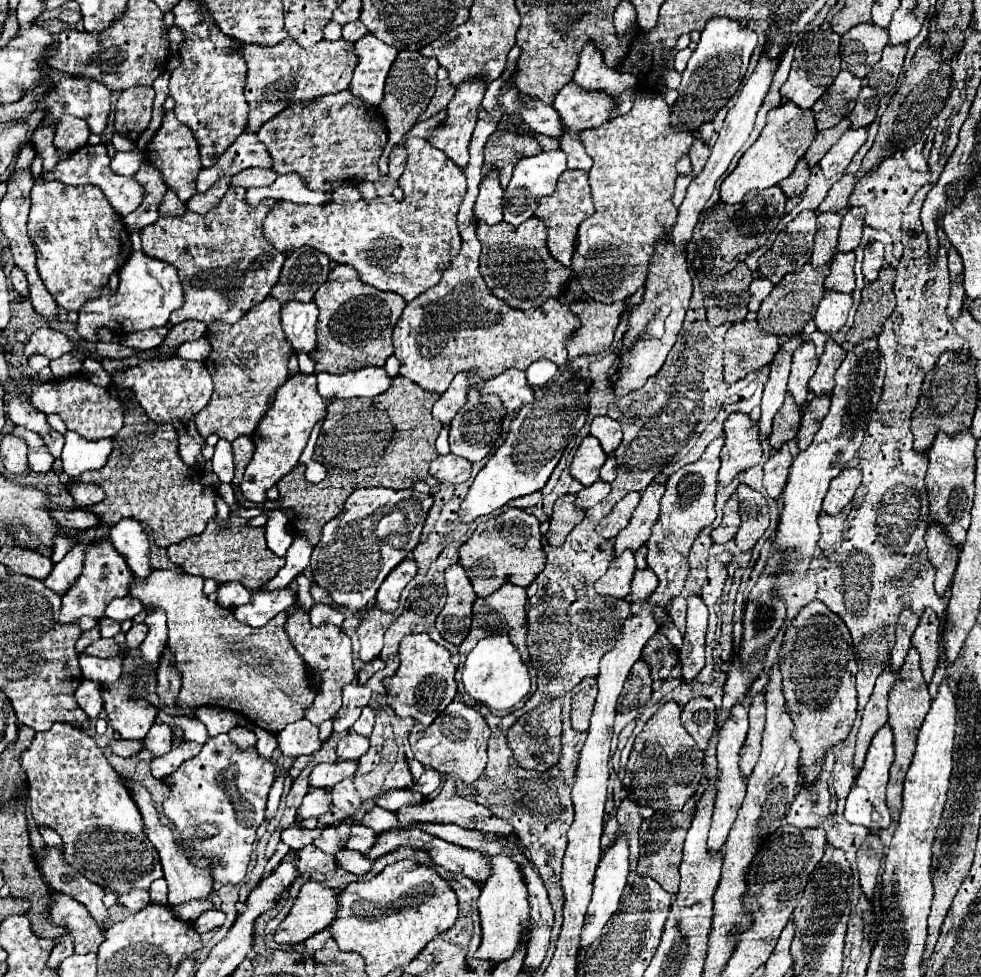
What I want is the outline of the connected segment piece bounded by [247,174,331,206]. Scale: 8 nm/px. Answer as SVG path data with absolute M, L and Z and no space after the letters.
M285 174L279 176L271 186L265 188L249 188L247 190L247 202L251 206L257 206L263 198L275 198L275 200L287 200L295 204L313 204L323 206L331 202L331 196L325 192L313 192L309 190L299 174Z

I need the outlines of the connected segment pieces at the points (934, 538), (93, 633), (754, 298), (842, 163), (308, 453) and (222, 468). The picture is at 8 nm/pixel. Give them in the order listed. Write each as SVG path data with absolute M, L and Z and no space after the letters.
M935 522L929 524L925 540L927 540L929 562L935 568L935 590L937 590L939 596L945 596L949 586L951 586L953 572L957 568L957 554L959 554L959 550L947 540L945 532Z
M99 624L95 626L95 628L91 628L91 630L87 630L87 632L83 632L81 634L81 638L77 640L77 650L79 650L79 654L91 644L91 642L95 642L95 640L99 640L99 636L101 636L101 630L99 630Z
M753 280L751 282L751 300L749 300L749 310L757 312L759 304L767 298L767 294L773 290L773 284L769 280Z
M849 128L849 130L839 138L839 142L837 142L837 144L823 156L823 160L819 162L823 174L825 174L827 178L831 178L831 176L835 176L835 174L841 174L841 172L849 166L849 162L851 162L853 156L857 154L857 150L865 144L865 140L867 140L867 128L857 128L857 130Z
M320 420L314 426L314 428L311 432L311 435L309 437L307 446L303 450L297 465L299 465L299 464L307 465L308 463L310 463L312 461L312 456L313 456L313 452L315 449L315 444L316 444L319 434L321 433L321 426L323 425L323 422L324 422L324 420Z
M219 440L215 446L213 454L213 472L219 476L221 482L231 482L233 478L233 454L231 454L231 444L227 440Z

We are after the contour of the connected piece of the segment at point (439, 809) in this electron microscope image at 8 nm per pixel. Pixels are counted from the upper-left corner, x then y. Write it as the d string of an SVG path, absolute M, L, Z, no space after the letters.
M447 778L439 796L433 798L433 800L427 800L419 806L407 806L403 810L397 812L397 818L399 822L405 826L411 826L411 824L417 824L417 822L439 822L439 824L457 824L461 828L471 828L471 830L479 830L479 832L491 832L491 834L501 834L501 836L509 836L513 834L513 828L509 822L505 822L503 818L497 818L493 816L485 806L477 804L477 802L469 802L461 796L455 794L455 780L453 778Z

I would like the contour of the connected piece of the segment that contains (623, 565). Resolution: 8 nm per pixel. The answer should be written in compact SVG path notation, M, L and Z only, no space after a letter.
M625 550L623 554L615 556L613 562L609 564L607 572L595 582L597 594L603 596L615 596L615 598L625 598L631 592L631 580L635 574L635 552Z

